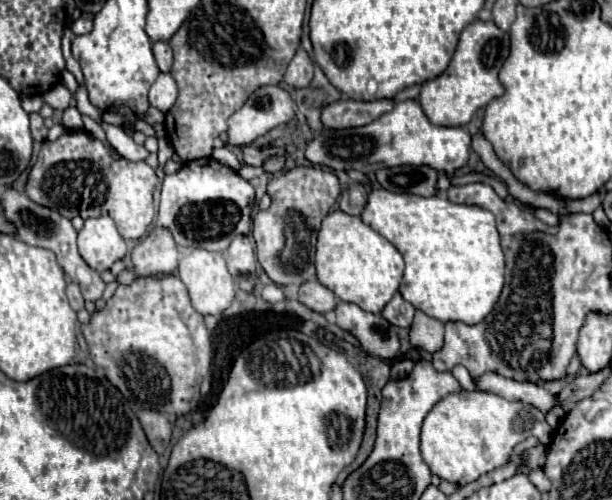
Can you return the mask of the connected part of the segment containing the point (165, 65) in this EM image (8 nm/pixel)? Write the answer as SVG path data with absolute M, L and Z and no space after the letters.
M155 42L153 44L153 54L155 54L155 60L159 64L159 70L161 72L169 72L171 66L173 66L173 50L167 42Z

